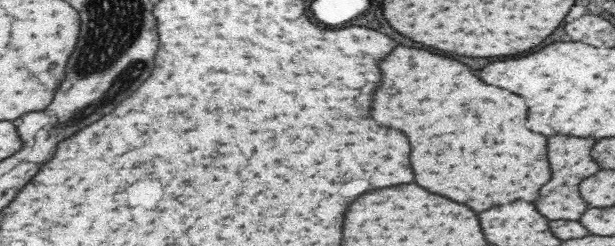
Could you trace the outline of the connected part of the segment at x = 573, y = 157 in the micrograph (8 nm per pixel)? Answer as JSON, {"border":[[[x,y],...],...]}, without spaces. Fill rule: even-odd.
{"border":[[[551,136],[547,140],[547,156],[553,172],[553,180],[583,180],[593,176],[597,170],[597,162],[591,158],[591,148],[595,146],[593,138],[577,138],[577,136]]]}

